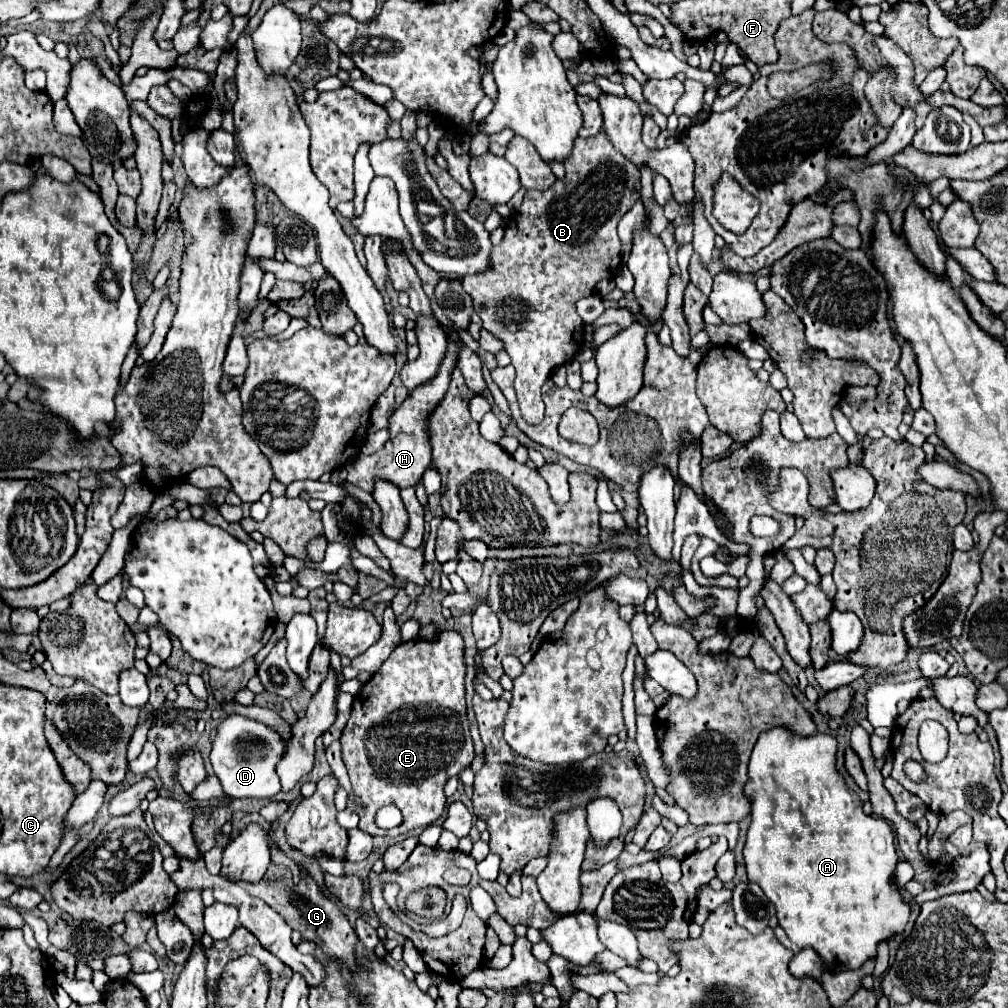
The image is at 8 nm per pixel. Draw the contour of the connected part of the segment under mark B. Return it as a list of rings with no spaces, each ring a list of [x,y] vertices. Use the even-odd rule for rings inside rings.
[[[604,132],[592,138],[576,138],[574,150],[568,162],[564,162],[564,168],[564,180],[556,180],[554,186],[544,192],[526,192],[520,212],[512,214],[506,224],[502,244],[492,250],[490,268],[464,278],[464,290],[472,296],[474,310],[482,318],[484,328],[504,342],[504,348],[512,358],[512,366],[516,368],[514,390],[522,418],[528,424],[540,424],[544,418],[544,402],[540,396],[542,384],[558,366],[570,362],[582,348],[584,322],[576,312],[576,302],[594,294],[596,284],[604,278],[612,278],[618,270],[622,258],[616,226],[640,198],[640,170],[614,150]],[[516,306],[522,308],[524,316],[516,316]]]

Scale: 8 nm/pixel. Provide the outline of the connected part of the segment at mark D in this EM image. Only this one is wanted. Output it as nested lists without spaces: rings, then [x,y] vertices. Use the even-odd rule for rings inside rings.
[[[232,714],[218,726],[218,736],[212,744],[210,762],[214,768],[214,774],[218,776],[224,792],[232,798],[270,798],[280,792],[280,780],[274,772],[276,762],[284,754],[284,740],[280,734],[270,730],[268,726],[248,720],[244,716]],[[260,746],[258,754],[242,754],[244,748],[256,748]]]

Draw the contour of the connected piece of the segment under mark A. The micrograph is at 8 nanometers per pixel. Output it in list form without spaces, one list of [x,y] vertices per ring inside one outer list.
[[[786,726],[760,734],[748,766],[746,798],[750,800],[750,828],[744,844],[744,862],[748,880],[756,882],[768,900],[776,906],[780,926],[800,948],[814,948],[834,971],[856,970],[868,958],[876,956],[880,940],[902,932],[910,906],[902,902],[892,884],[892,872],[898,862],[894,832],[886,820],[874,820],[864,814],[862,800],[850,790],[836,770],[838,740],[832,734],[814,734],[800,738]]]

